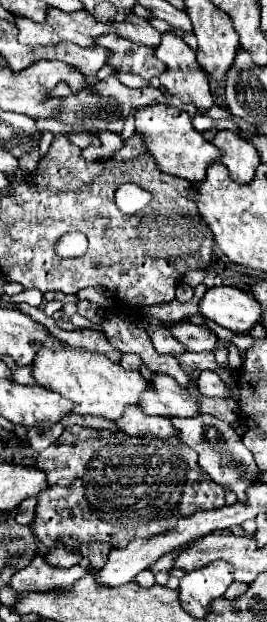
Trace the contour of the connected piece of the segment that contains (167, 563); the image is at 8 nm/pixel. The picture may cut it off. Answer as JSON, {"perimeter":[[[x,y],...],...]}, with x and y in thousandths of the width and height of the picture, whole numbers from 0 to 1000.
{"perimeter":[[[670,879],[667,883],[607,894],[596,897],[581,905],[573,905],[558,915],[566,915],[569,920],[588,920],[588,918],[633,918],[648,913],[652,910],[652,899],[667,894],[667,889],[674,886],[685,886],[689,879]]]}

